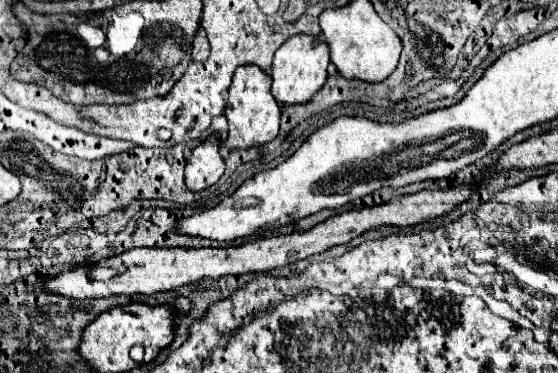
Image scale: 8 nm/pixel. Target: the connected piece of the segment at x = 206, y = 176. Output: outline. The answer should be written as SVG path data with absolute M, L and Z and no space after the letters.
M213 133L205 141L201 141L185 167L185 183L189 191L201 191L219 181L225 173L225 161L219 153L219 135Z

